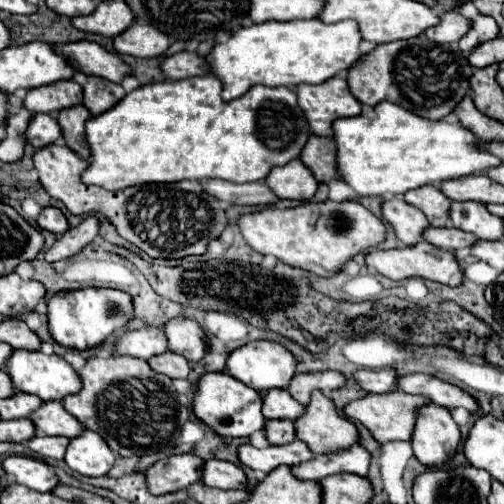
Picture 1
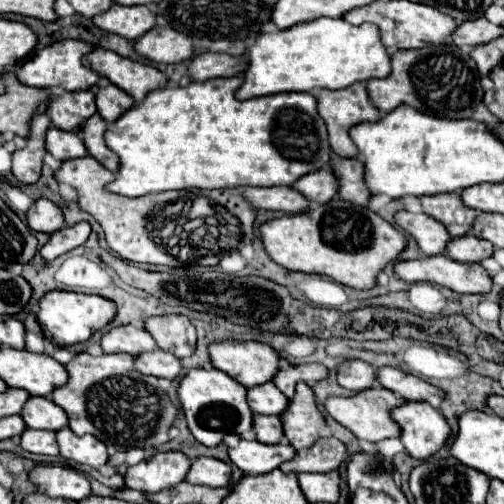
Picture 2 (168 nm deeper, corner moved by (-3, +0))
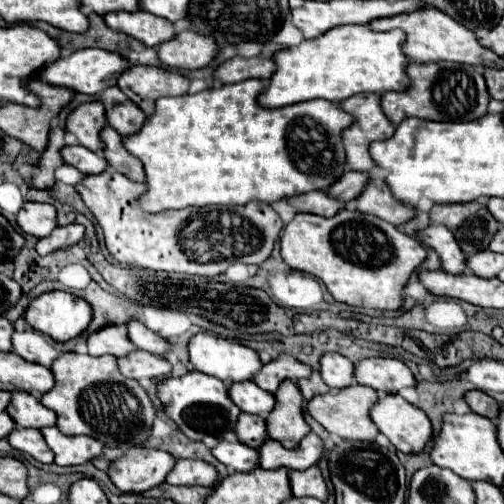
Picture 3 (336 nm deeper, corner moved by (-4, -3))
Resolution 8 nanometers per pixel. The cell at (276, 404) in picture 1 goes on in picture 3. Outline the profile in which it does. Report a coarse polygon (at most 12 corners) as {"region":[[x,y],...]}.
{"region":[[253,381],[229,387],[235,405],[267,417],[275,397]]}

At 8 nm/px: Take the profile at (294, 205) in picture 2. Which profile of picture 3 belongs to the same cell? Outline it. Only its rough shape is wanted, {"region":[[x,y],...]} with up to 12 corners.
{"region":[[323,191],[285,199],[295,211],[331,217],[345,205]]}

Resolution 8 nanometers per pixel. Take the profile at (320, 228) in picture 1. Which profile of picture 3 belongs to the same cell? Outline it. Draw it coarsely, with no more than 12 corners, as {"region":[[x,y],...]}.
{"region":[[357,209],[297,213],[279,243],[337,301],[399,309],[427,257]]}

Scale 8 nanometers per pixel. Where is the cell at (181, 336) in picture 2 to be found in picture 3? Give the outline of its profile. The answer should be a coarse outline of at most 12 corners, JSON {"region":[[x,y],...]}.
{"region":[[129,321],[129,339],[143,351],[163,355],[173,345],[141,321]]}

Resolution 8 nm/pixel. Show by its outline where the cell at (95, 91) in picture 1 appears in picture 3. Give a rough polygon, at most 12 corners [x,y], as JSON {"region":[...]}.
{"region":[[133,101],[107,109],[107,123],[119,133],[135,133],[145,113]]}

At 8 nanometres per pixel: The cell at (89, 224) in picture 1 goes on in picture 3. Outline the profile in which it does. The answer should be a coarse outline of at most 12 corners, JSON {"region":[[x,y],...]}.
{"region":[[77,223],[57,227],[39,239],[35,249],[49,255],[57,249],[79,243],[85,227]]}

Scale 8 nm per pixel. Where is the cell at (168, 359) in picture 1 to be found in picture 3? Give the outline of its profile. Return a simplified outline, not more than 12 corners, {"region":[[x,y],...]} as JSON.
{"region":[[147,351],[119,357],[129,379],[165,379],[171,363]]}

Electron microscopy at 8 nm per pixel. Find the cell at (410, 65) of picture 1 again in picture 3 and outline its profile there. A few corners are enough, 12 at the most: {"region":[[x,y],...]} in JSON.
{"region":[[455,61],[409,63],[405,91],[381,95],[405,117],[475,121],[487,113],[481,71]]}

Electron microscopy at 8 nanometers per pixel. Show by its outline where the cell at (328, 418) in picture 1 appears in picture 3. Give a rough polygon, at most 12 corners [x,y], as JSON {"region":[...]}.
{"region":[[283,381],[267,417],[269,437],[295,449],[311,433],[303,395]]}

